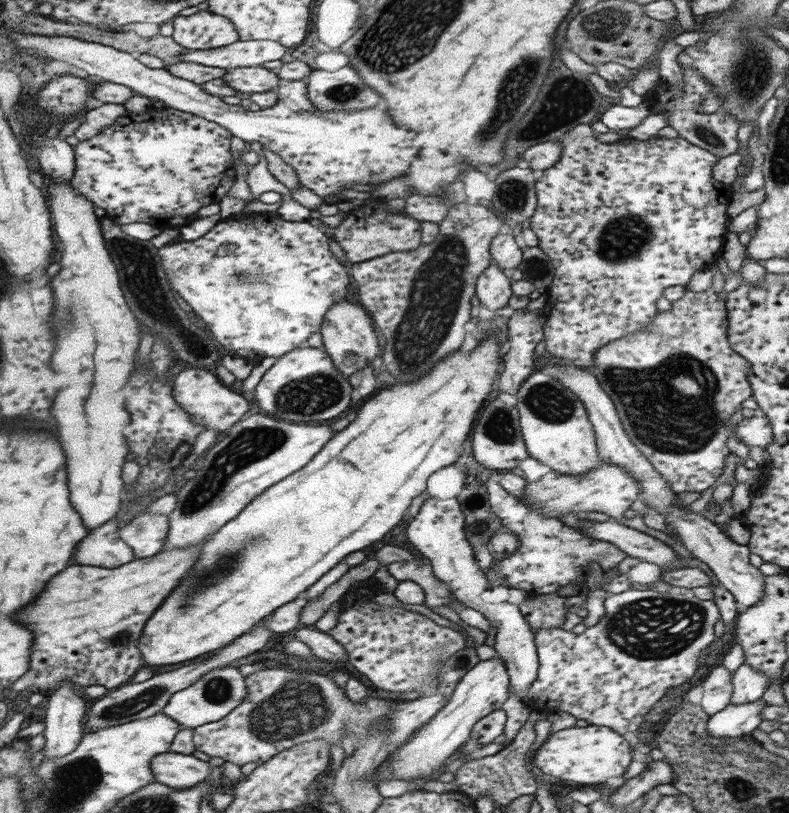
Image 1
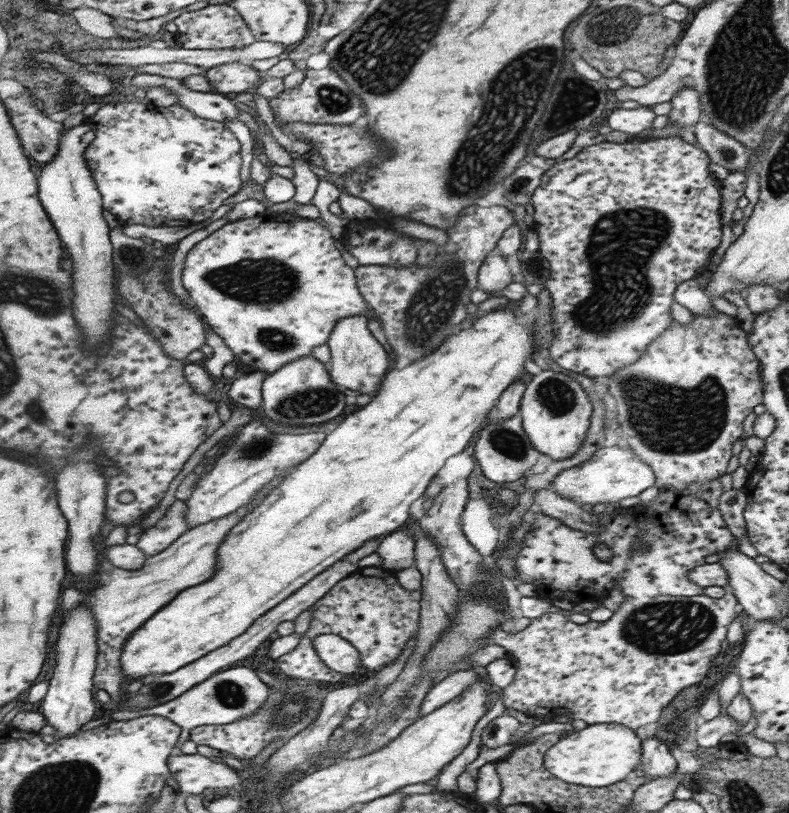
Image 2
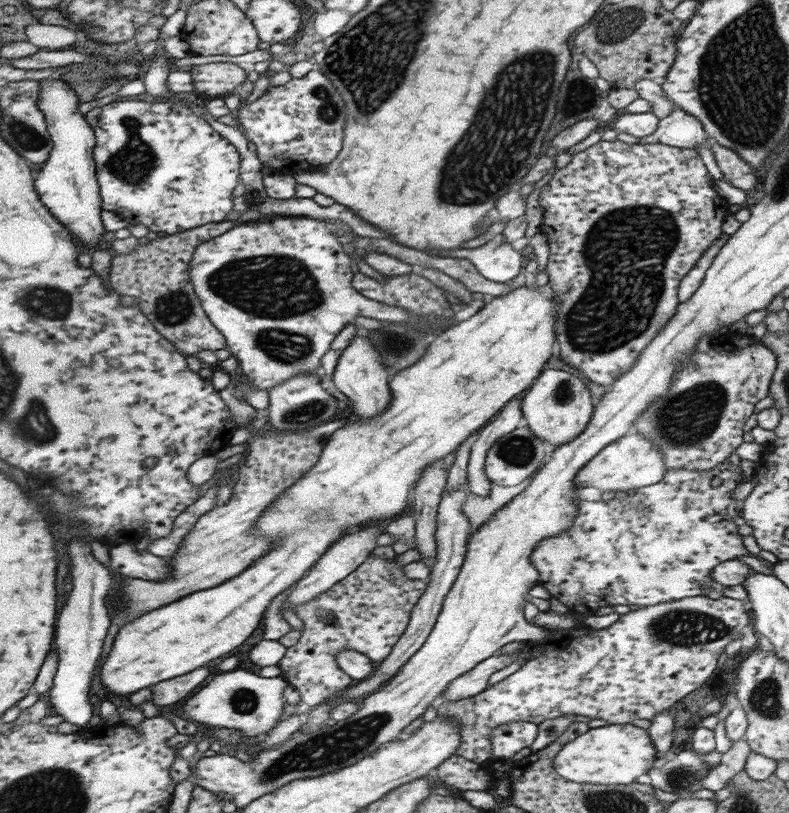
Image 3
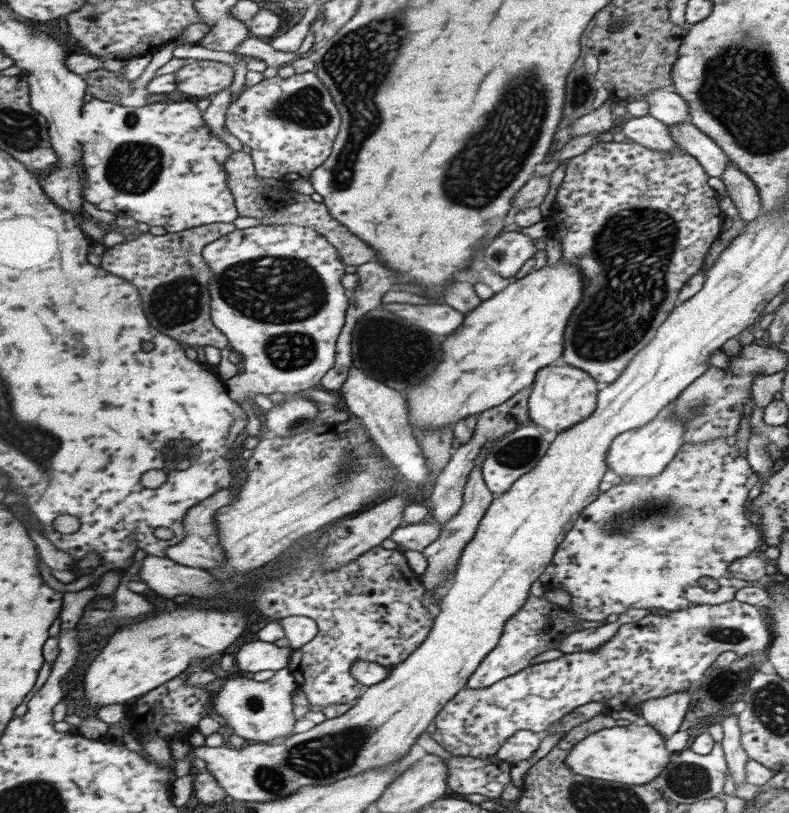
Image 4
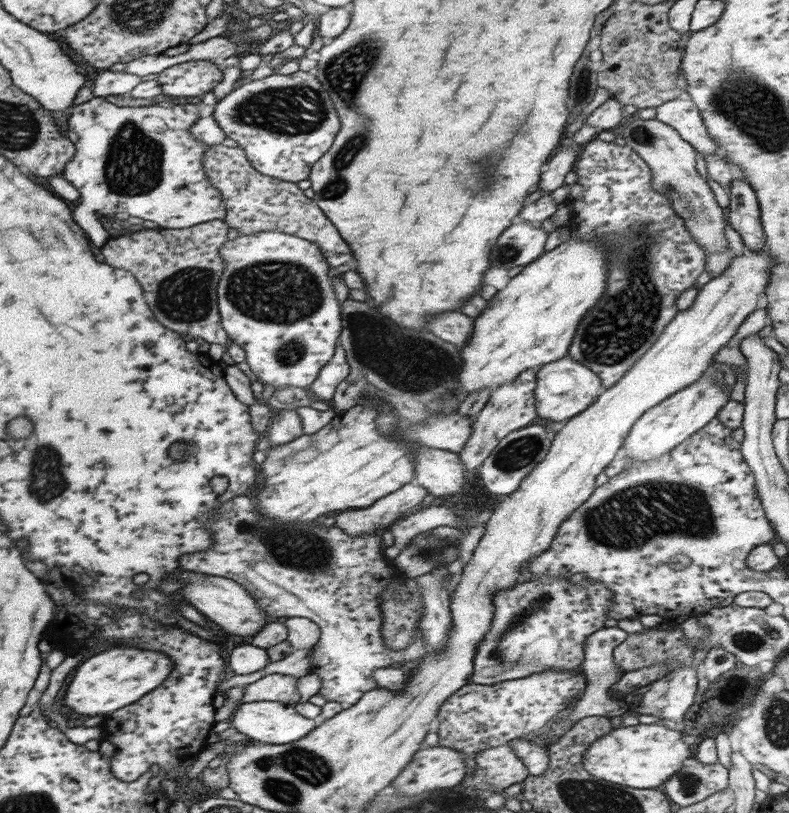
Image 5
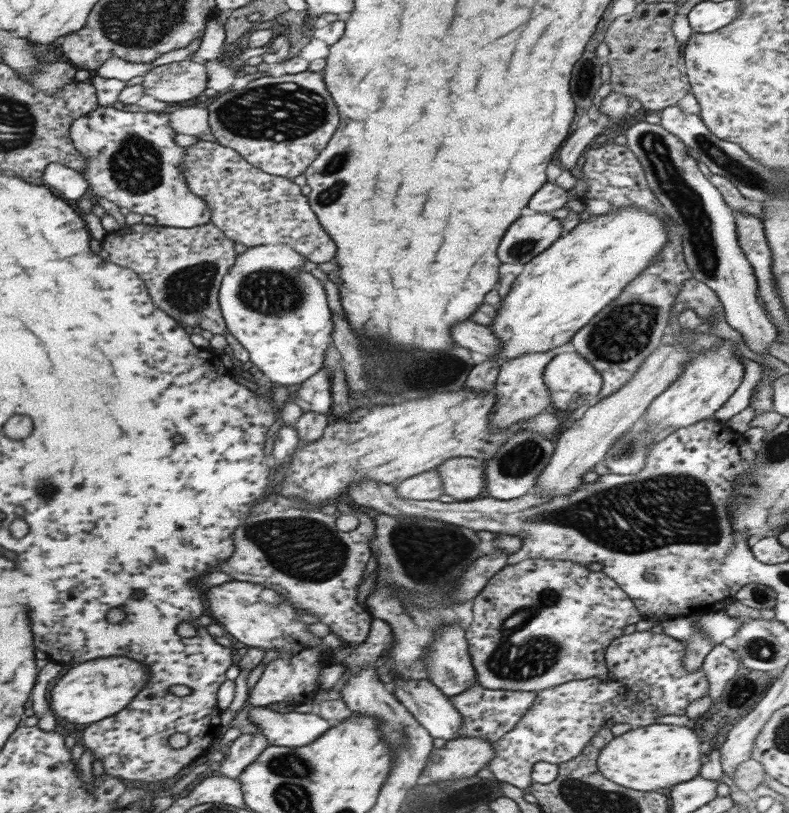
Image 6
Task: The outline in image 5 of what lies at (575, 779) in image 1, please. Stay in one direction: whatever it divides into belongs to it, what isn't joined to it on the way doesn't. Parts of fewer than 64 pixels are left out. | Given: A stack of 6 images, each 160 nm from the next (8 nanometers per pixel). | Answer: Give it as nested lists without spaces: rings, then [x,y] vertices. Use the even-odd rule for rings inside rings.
[[[660,722],[611,729],[594,740],[581,757],[583,769],[591,776],[631,788],[658,788],[670,779],[689,758],[689,745],[681,741],[684,732],[667,729]]]

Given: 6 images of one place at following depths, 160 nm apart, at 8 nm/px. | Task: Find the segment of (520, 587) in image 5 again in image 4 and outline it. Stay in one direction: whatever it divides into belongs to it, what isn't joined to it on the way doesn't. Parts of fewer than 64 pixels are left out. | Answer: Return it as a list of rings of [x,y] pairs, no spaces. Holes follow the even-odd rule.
[[[529,594],[524,605],[509,620],[505,620],[501,637],[495,648],[481,659],[480,664],[467,678],[465,687],[473,690],[485,688],[510,674],[526,669],[529,665],[533,665],[529,661],[537,654],[552,648],[561,649],[560,640],[573,632],[579,632],[581,629],[578,623],[581,621],[585,620],[580,620],[574,614],[570,614],[569,606],[561,607],[547,601],[543,596],[535,597]]]

